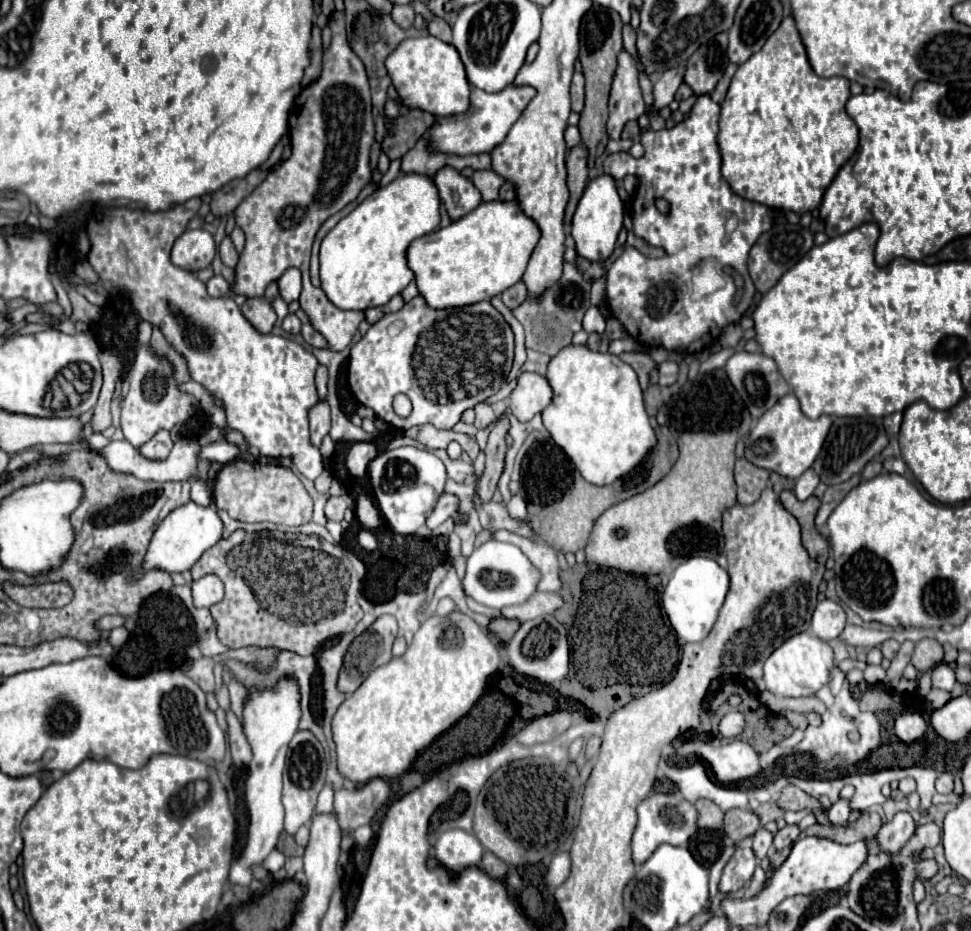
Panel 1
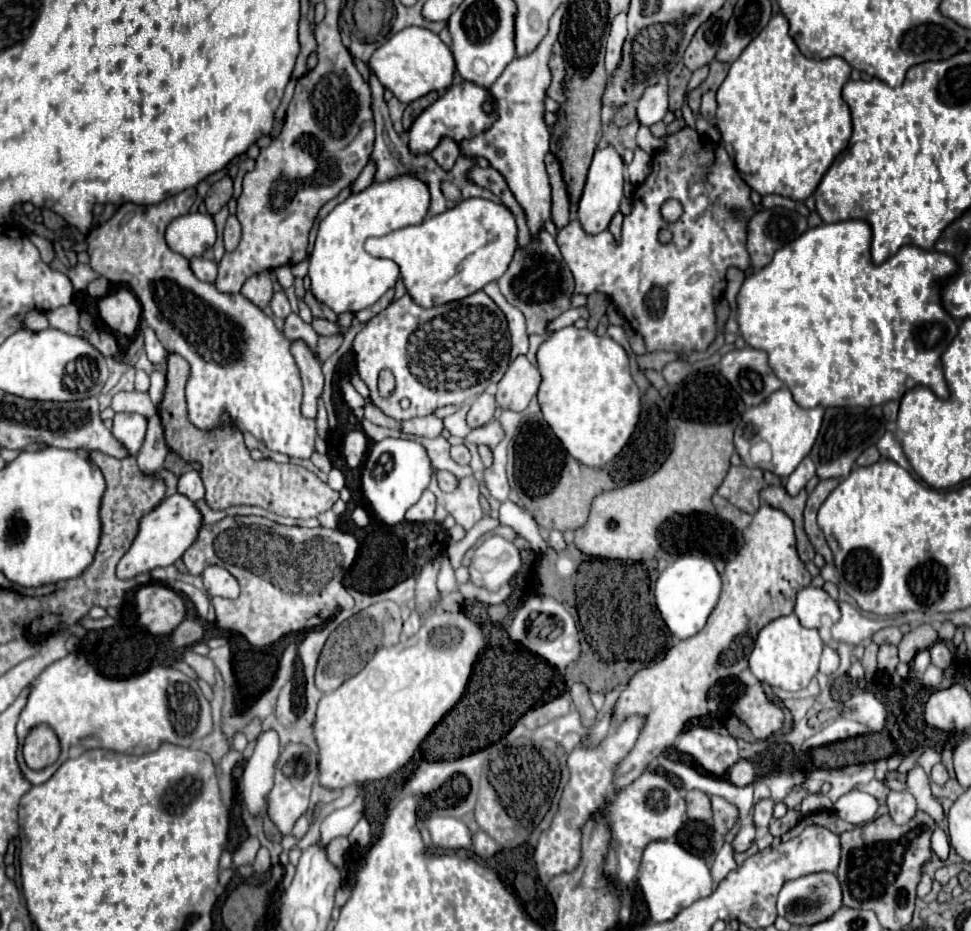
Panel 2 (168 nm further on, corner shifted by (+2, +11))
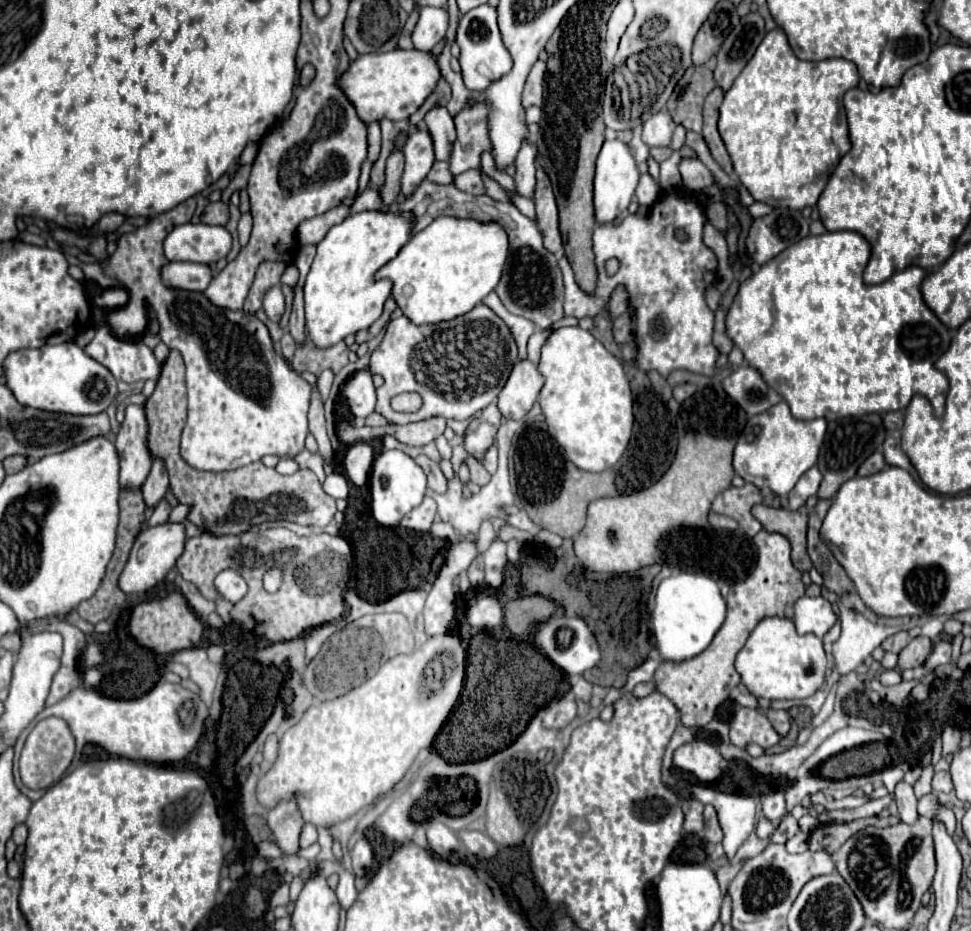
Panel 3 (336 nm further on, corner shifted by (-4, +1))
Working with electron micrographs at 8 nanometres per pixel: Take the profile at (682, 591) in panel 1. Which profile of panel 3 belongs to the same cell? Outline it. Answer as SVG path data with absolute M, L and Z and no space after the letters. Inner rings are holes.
M680 572L660 582L656 590L656 600L652 608L652 634L656 640L656 650L666 662L684 662L700 652L704 652L726 618L726 602L720 594L718 584L704 576L692 572Z

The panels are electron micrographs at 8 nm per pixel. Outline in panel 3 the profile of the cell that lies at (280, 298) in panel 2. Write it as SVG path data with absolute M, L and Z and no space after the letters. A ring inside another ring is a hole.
M278 284L278 286L272 286L272 288L264 294L262 308L264 308L266 316L268 316L272 322L278 322L278 320L282 318L282 314L284 314L284 294L282 294L280 284Z

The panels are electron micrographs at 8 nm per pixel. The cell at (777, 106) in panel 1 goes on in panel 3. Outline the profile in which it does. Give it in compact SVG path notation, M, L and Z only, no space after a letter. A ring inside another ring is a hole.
M774 28L764 36L752 60L734 80L732 88L724 94L718 120L718 130L732 158L734 172L754 196L754 200L792 210L802 210L818 202L836 164L850 150L842 96L846 90L856 88L858 80L860 76L856 64L844 58L828 58L820 62L798 60L782 28Z

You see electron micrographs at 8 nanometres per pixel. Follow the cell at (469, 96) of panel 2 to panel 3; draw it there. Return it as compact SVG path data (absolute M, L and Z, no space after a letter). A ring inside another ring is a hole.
M416 128L410 132L404 154L406 154L406 166L402 174L400 192L404 194L404 198L410 198L434 164L434 146L426 128Z

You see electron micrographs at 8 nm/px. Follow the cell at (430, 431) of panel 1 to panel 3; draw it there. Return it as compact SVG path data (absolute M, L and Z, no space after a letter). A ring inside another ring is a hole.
M430 418L430 420L422 420L422 422L404 424L404 426L392 424L390 428L392 428L392 434L396 436L396 440L410 444L410 446L424 446L424 444L436 440L444 432L446 420L444 418Z

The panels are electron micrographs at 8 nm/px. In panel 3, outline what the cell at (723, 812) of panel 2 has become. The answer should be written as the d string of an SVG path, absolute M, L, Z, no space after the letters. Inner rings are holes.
M706 804L704 808L704 836L706 836L706 842L710 844L718 844L722 840L722 830L716 818L716 810L710 804Z

